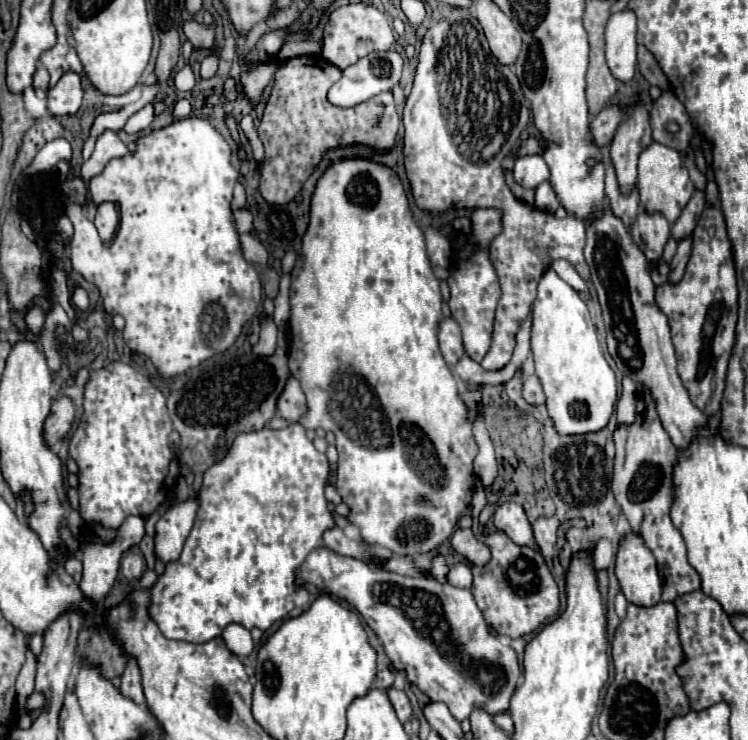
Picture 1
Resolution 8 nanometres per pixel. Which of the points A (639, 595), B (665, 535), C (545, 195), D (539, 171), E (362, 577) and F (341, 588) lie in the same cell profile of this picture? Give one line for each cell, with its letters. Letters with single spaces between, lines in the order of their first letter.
A
B
C
D
E F

